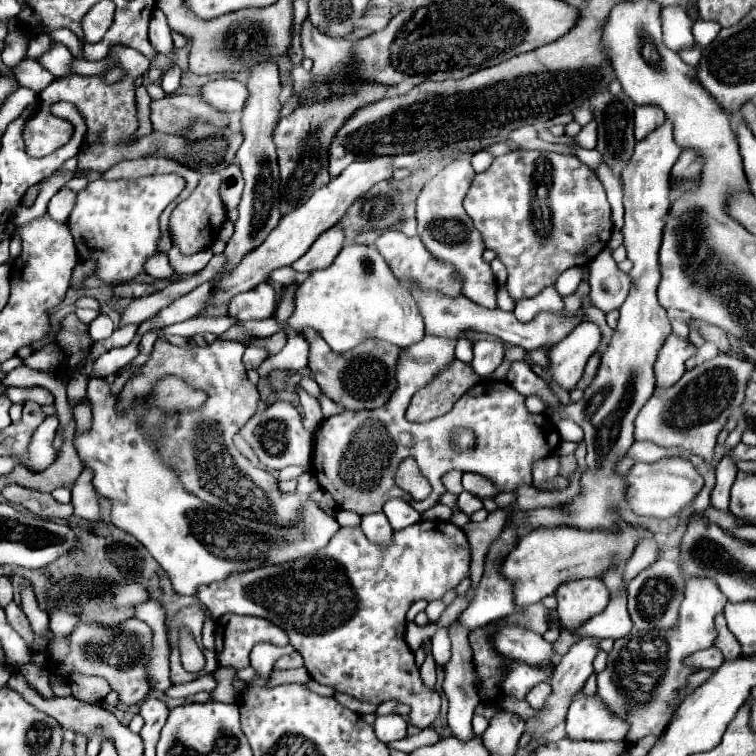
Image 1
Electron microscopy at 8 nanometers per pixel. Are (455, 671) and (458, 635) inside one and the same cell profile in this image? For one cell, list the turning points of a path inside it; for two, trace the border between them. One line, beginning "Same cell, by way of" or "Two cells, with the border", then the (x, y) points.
Same cell, by way of (456, 653)

